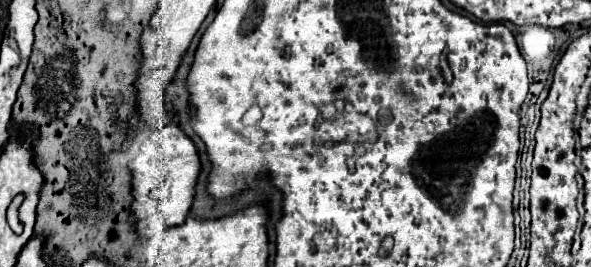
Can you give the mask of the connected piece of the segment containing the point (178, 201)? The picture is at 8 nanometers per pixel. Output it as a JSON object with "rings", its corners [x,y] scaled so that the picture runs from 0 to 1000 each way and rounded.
{"rings":[[[288,461],[271,491],[257,498],[257,513],[240,536],[234,581],[220,603],[220,648],[223,648],[223,730],[227,730],[227,850],[234,850],[234,880],[240,880],[240,895],[274,888],[281,858],[301,850],[315,828],[328,738],[332,670],[338,648],[338,596],[328,536],[308,498],[301,468]]]}

